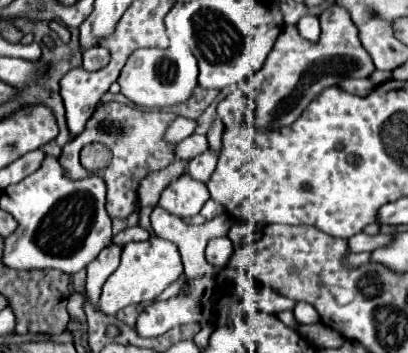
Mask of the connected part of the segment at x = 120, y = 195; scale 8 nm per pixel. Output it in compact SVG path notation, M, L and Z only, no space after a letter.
M103 102L95 108L91 118L87 120L85 130L63 146L59 162L63 164L69 178L85 178L91 172L85 170L79 162L81 148L93 142L105 144L111 150L113 158L107 168L97 170L95 174L101 176L107 184L107 214L111 218L129 218L137 210L137 202L139 202L137 190L139 190L141 180L147 176L147 172L163 170L175 160L177 144L165 140L165 130L175 118L177 114L173 112L139 110L129 104L121 104L121 102Z

